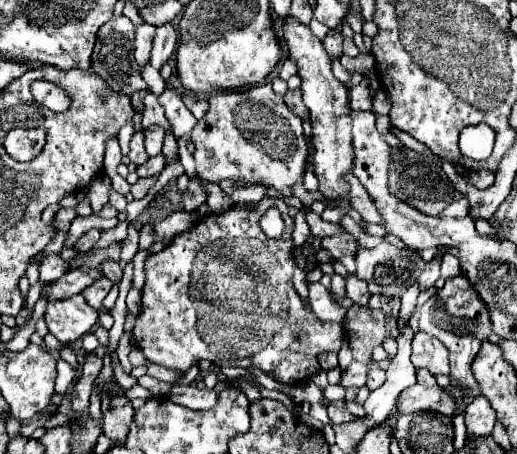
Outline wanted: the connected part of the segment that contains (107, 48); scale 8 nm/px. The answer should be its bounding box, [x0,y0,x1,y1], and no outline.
[92,17,146,93]

